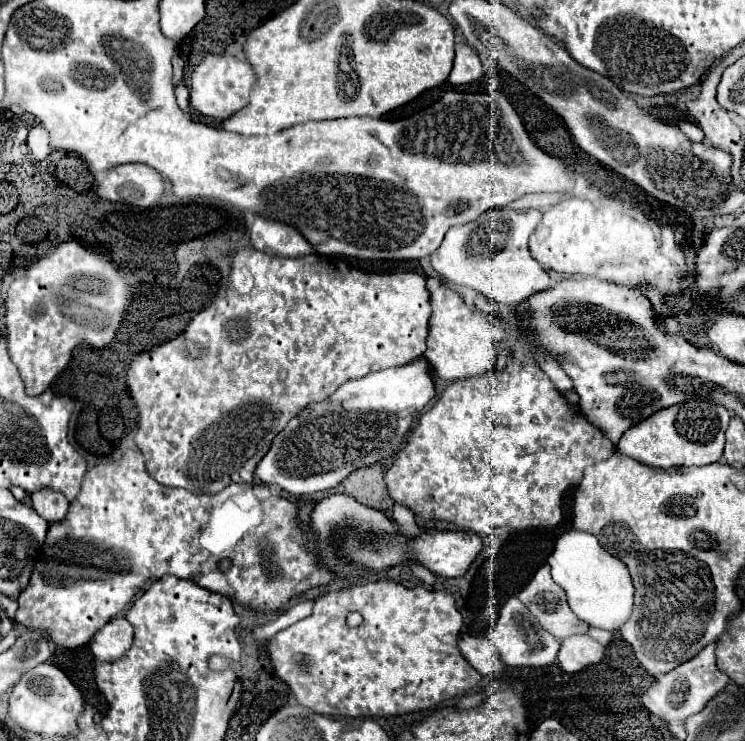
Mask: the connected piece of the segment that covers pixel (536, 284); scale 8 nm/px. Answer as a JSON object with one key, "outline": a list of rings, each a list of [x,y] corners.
{"outline":[[[493,208],[485,212],[475,222],[455,226],[445,234],[443,244],[431,254],[431,264],[441,278],[453,284],[471,286],[493,302],[503,304],[511,310],[513,304],[519,304],[541,292],[549,286],[549,274],[529,252],[529,236],[541,220],[543,212],[537,208],[531,210],[511,210],[511,208]]]}

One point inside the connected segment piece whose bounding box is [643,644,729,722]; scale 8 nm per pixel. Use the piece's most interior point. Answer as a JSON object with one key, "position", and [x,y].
{"position":[681,693]}

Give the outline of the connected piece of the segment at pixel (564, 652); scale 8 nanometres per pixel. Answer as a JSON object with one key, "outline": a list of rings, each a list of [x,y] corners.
{"outline":[[[569,636],[561,640],[561,650],[557,654],[559,666],[573,674],[579,672],[591,664],[599,664],[605,656],[605,646],[601,646],[591,636]]]}

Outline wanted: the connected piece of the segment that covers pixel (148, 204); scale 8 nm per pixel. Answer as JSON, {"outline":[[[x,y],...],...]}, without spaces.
{"outline":[[[121,164],[107,172],[97,194],[111,202],[123,202],[139,208],[153,208],[163,194],[161,176],[145,164]]]}

